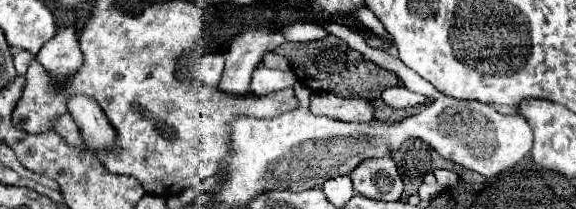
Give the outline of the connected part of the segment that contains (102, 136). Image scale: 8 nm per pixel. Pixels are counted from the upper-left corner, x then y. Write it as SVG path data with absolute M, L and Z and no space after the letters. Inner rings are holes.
M72 95L68 97L68 111L72 119L78 123L86 145L94 149L114 147L114 131L110 131L110 123L106 123L102 109L88 95Z

